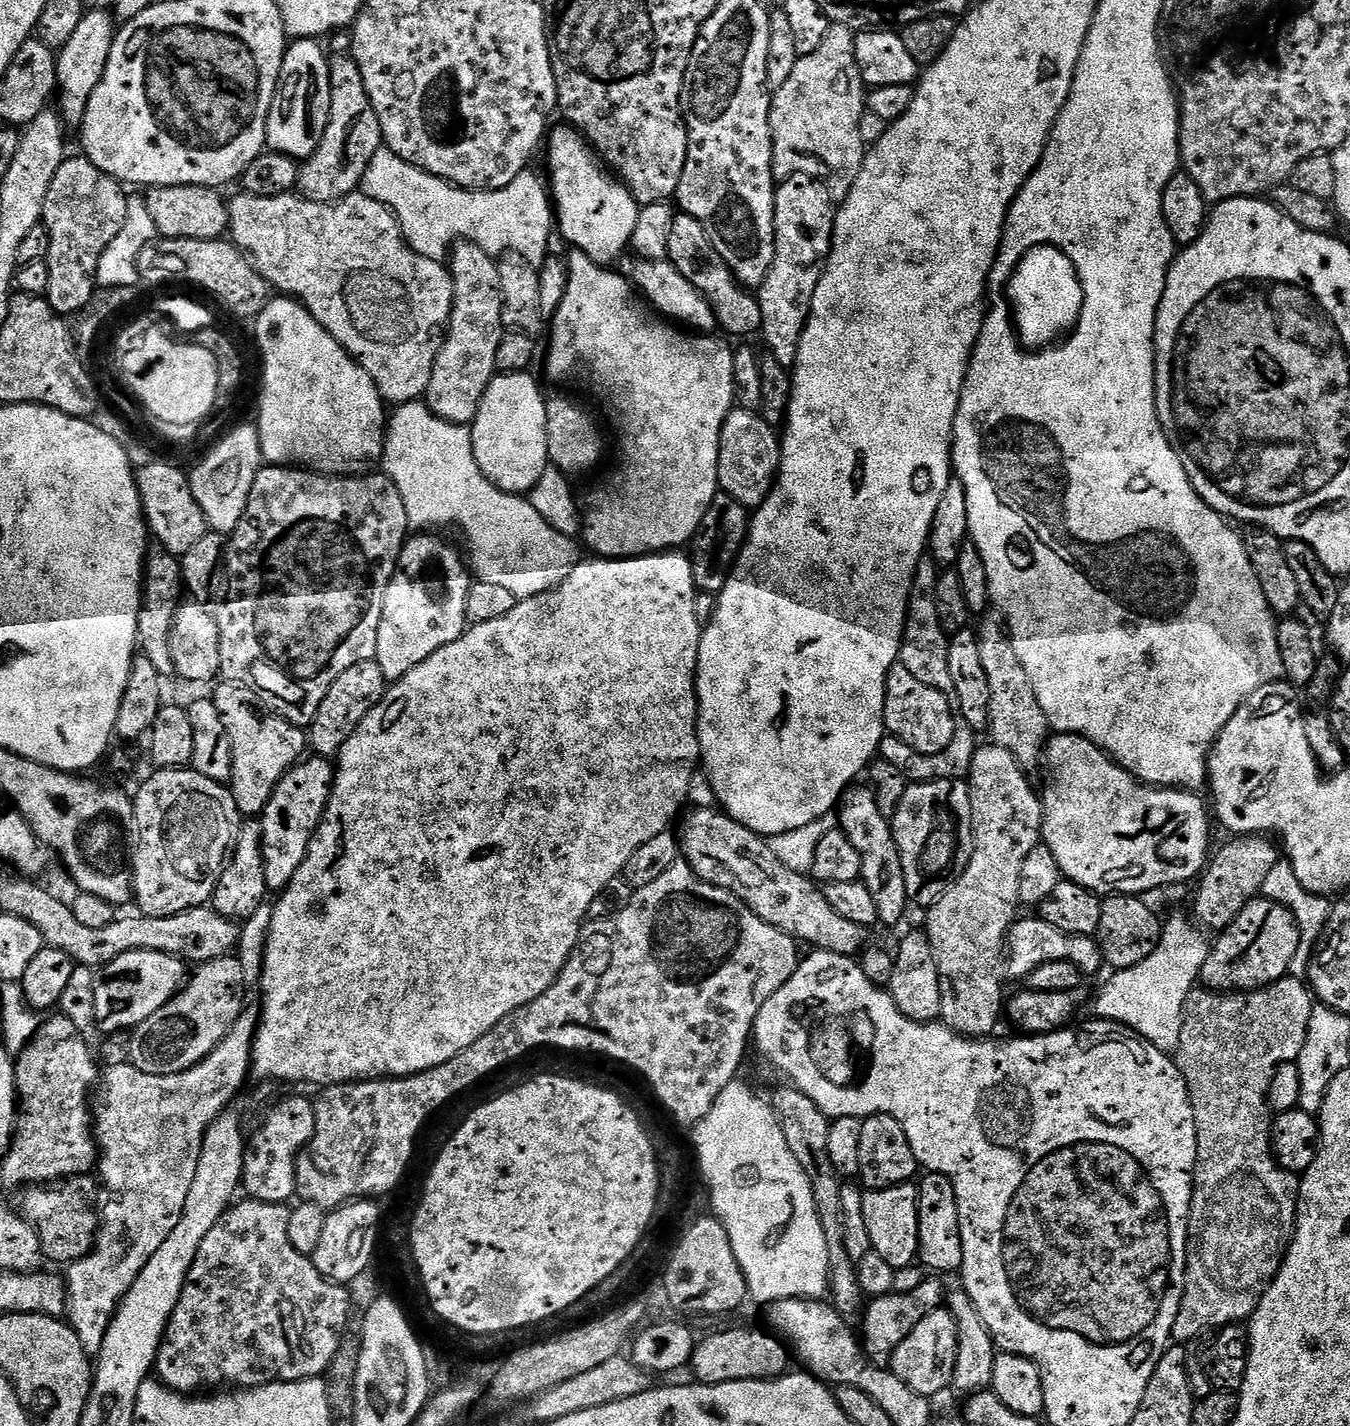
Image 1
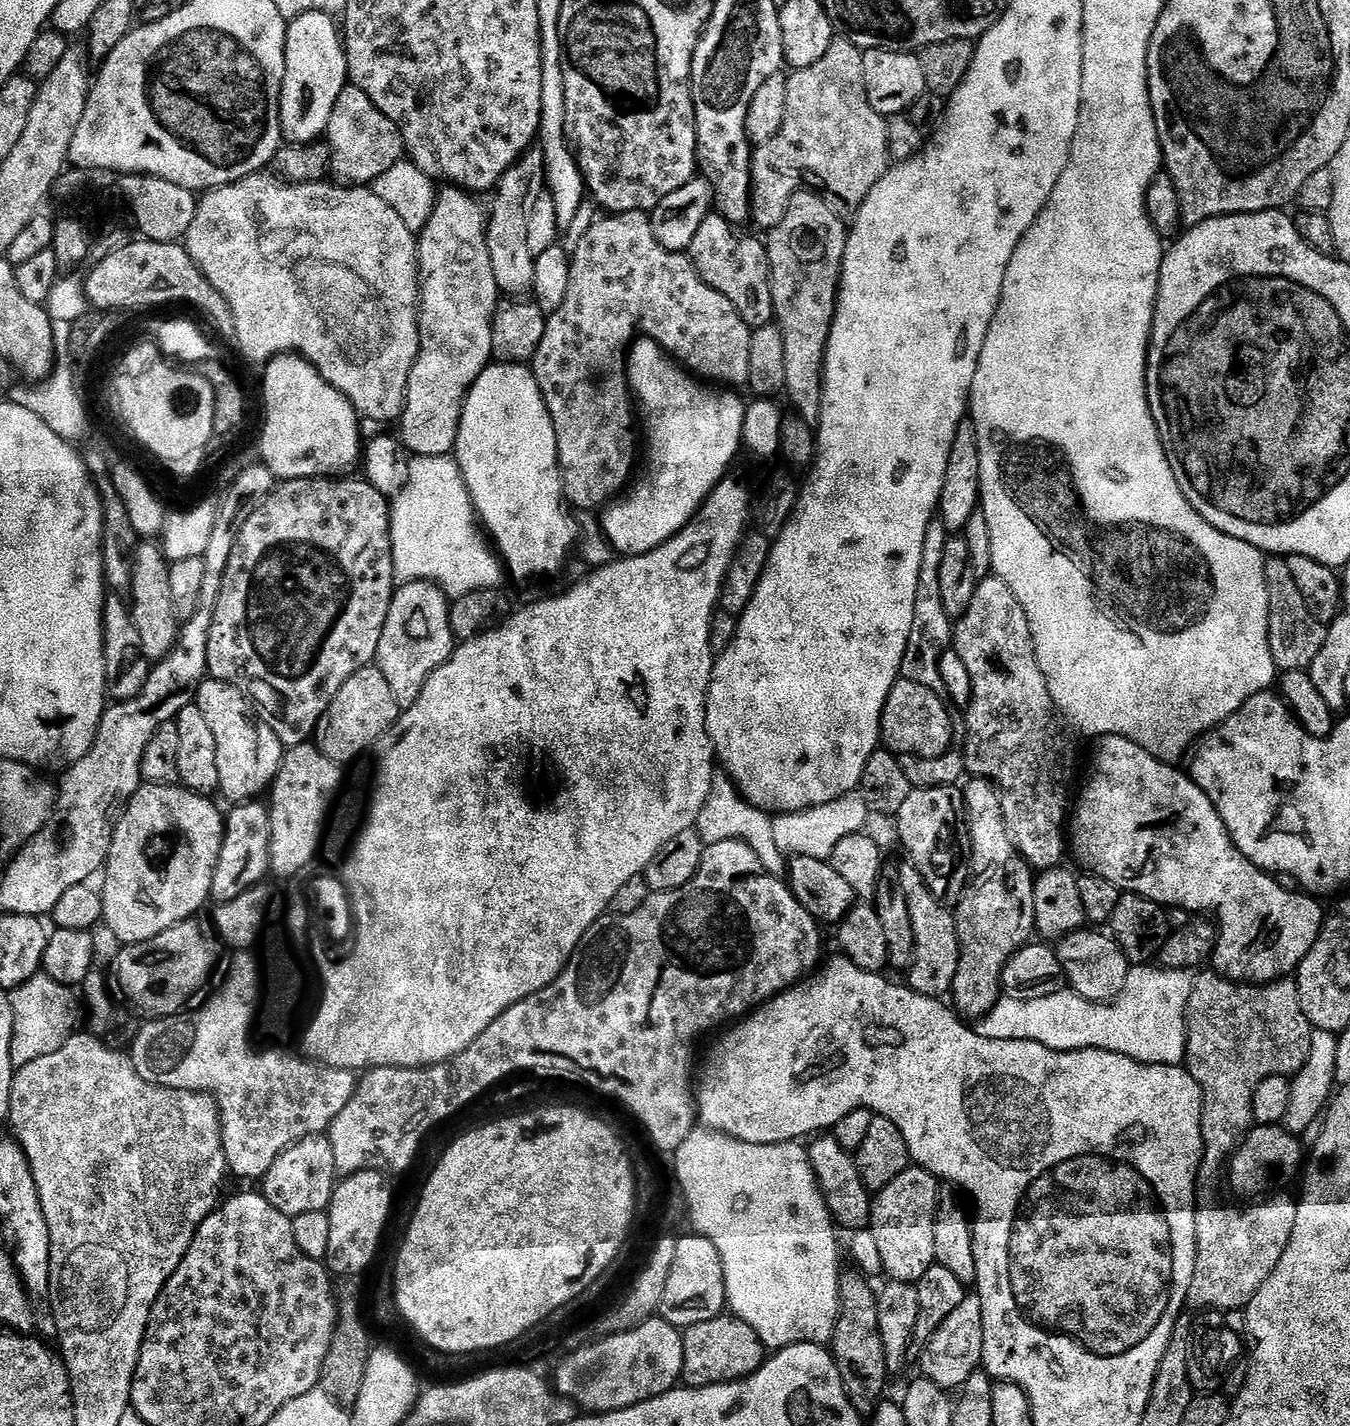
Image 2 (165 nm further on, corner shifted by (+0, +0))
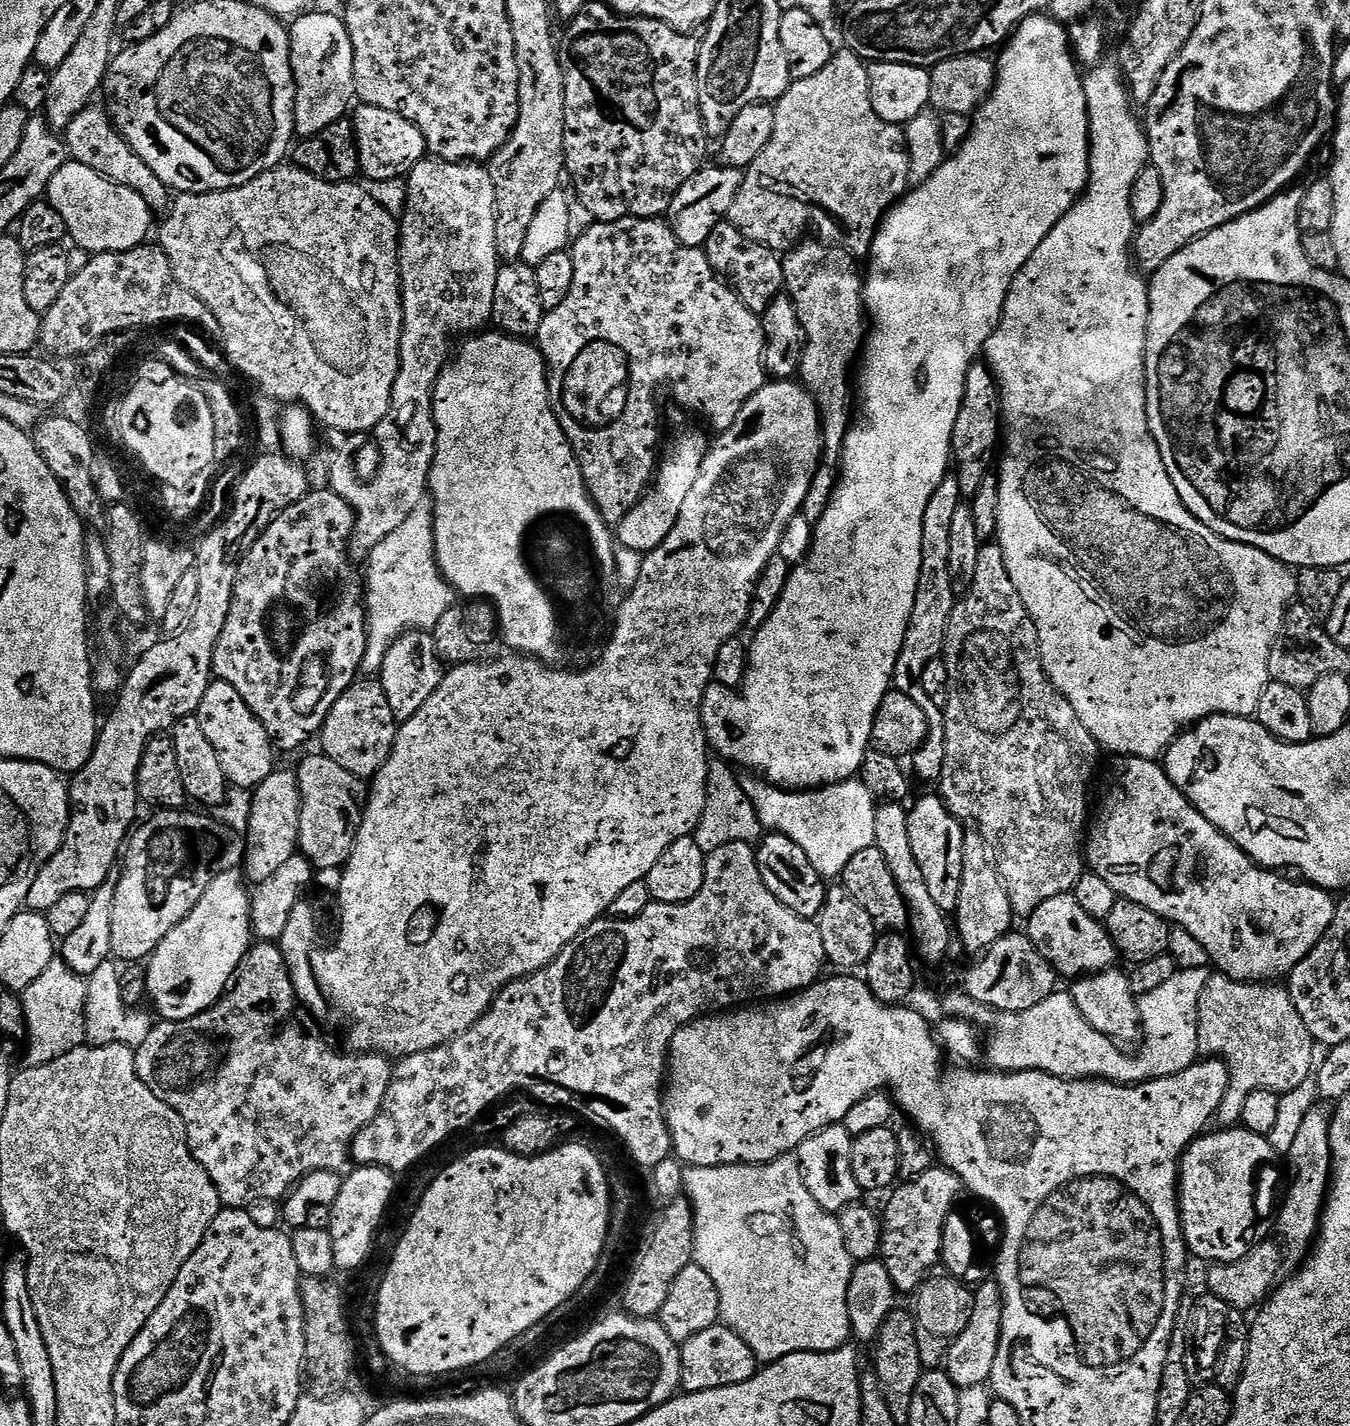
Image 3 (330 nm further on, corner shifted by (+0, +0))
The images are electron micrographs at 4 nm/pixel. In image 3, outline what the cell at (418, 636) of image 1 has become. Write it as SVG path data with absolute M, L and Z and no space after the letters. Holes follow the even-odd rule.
M409 630L403 632L390 646L384 664L378 673L380 685L390 698L390 708L394 710L397 721L403 722L418 714L424 703L438 690L444 680L445 661L441 660L436 649L436 637L428 630Z

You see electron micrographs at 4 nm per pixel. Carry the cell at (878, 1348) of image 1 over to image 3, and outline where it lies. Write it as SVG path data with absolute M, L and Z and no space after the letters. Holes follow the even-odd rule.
M929 1274L914 1293L918 1353L924 1370L936 1370L947 1361L950 1346L966 1330L972 1313L974 1292L969 1285L947 1274Z

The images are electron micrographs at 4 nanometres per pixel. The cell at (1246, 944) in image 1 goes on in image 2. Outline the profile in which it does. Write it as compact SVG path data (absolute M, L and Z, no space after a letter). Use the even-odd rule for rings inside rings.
M1102 736L1099 737L1095 741L1096 744L1096 753L1092 756L1092 765L1088 768L1088 781L1084 784L1084 789L1080 792L1080 797L1075 797L1074 800L1074 807L1071 809L1070 812L1070 852L1077 856L1078 859L1081 860L1082 863L1085 864L1085 869L1091 870L1095 875L1101 876L1102 878L1106 878L1110 882L1114 882L1114 886L1119 888L1121 893L1124 894L1131 894L1133 896L1144 896L1148 900L1153 900L1156 904L1161 906L1169 906L1168 904L1172 904L1176 900L1176 876L1184 875L1184 892L1186 895L1189 896L1192 900L1205 900L1208 904L1217 904L1220 907L1220 920L1218 919L1218 935L1216 938L1216 951L1212 954L1212 959L1210 961L1211 967L1215 969L1215 971L1219 972L1221 976L1224 977L1226 980L1234 980L1237 984L1250 984L1253 986L1259 986L1262 984L1271 984L1281 978L1288 978L1295 973L1296 969L1300 967L1300 963L1302 962L1302 958L1306 958L1306 954L1310 954L1310 950L1314 946L1314 942L1318 938L1318 934L1320 933L1320 927L1324 924L1324 918L1326 915L1325 909L1320 909L1320 904L1315 895L1312 894L1305 894L1303 891L1300 890L1290 890L1290 889L1283 889L1282 886L1279 885L1277 877L1275 875L1269 874L1259 868L1256 867L1255 864L1250 863L1248 859L1244 857L1239 850L1236 849L1236 843L1232 841L1230 838L1230 834L1226 830L1226 826L1222 822L1222 818L1218 814L1218 810L1214 806L1214 802L1210 802L1210 798L1208 795L1205 794L1203 790L1199 788L1193 782L1191 775L1187 771L1179 772L1179 767L1173 766L1167 760L1159 760L1158 758L1154 758L1154 754L1150 754L1146 750L1142 750L1142 746L1138 746L1138 742L1130 742L1130 738L1122 738L1121 736Z

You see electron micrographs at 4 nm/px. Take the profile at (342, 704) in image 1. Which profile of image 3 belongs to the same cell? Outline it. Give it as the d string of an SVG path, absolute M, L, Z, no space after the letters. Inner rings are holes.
M364 679L368 680L353 680L342 698L334 702L330 714L326 714L326 722L320 728L318 741L324 747L321 748L323 755L338 762L338 766L342 766L350 775L372 778L382 770L382 766L390 758L392 747L396 745L398 721L379 679Z

